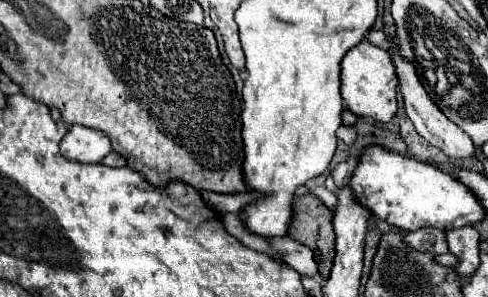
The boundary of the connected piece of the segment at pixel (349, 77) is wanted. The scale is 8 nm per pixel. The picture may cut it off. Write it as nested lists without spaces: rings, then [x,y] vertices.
[[[363,40],[351,48],[341,62],[341,96],[345,100],[345,106],[353,114],[361,118],[373,118],[373,122],[379,124],[389,122],[397,112],[397,76],[389,58],[391,56],[387,50]]]

